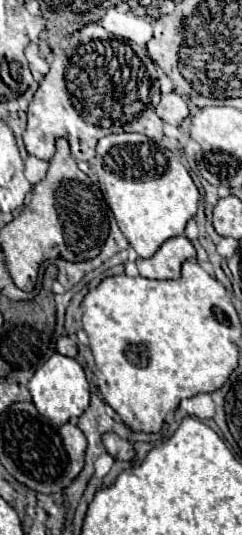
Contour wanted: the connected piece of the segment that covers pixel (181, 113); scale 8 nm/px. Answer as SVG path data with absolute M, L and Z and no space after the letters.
M177 93L161 95L161 101L155 107L155 111L165 123L171 123L171 125L179 125L189 115L187 103Z

